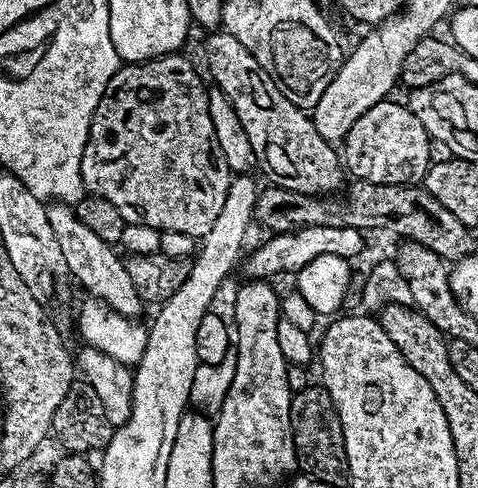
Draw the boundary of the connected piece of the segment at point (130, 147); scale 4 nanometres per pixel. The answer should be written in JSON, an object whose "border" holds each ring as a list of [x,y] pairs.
{"border":[[[185,54],[157,56],[153,60],[142,60],[140,64],[126,63],[118,68],[111,82],[107,82],[107,90],[99,98],[99,106],[93,115],[89,137],[83,150],[81,177],[85,183],[86,193],[90,196],[106,198],[107,202],[111,202],[111,206],[115,206],[115,210],[119,210],[119,214],[123,214],[126,224],[142,224],[156,228],[160,233],[178,232],[194,238],[202,238],[208,234],[216,218],[219,217],[223,202],[227,201],[231,173],[223,158],[223,150],[219,150],[219,138],[215,138],[215,126],[211,122],[209,113],[209,92],[204,82],[201,81],[200,74],[193,69],[192,62],[185,57]]]}

